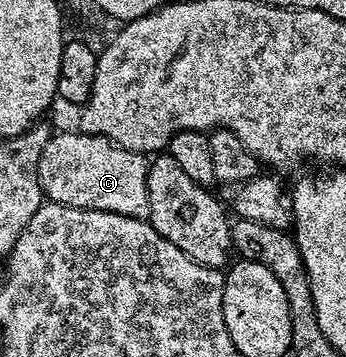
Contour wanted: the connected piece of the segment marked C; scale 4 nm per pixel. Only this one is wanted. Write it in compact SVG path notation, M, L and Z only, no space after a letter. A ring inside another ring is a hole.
M79 131L57 132L46 143L46 151L42 151L38 179L49 201L79 209L147 218L148 167L145 154L126 151L105 137Z

